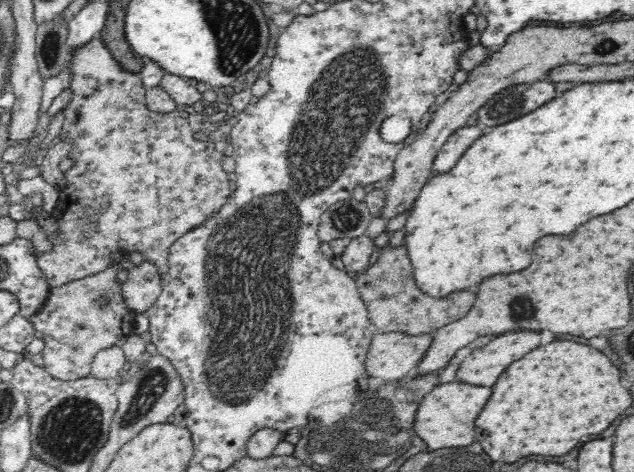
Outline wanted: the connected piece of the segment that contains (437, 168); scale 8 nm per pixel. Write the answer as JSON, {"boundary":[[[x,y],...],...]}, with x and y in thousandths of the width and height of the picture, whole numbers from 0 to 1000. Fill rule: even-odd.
{"boundary":[[[730,267],[699,305],[694,322],[686,333],[681,352],[681,371],[705,367],[708,358],[721,347],[721,341],[732,328],[735,316],[754,292],[759,290],[759,273],[752,267]]]}

